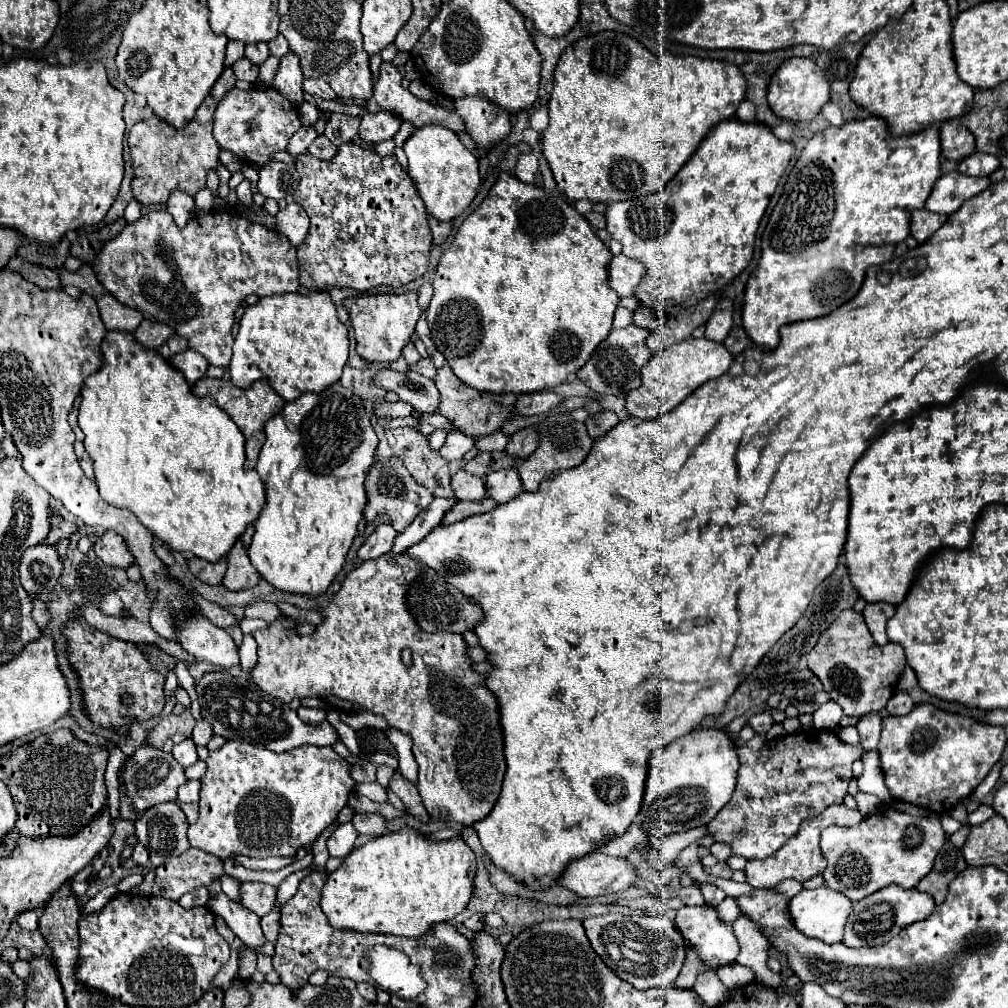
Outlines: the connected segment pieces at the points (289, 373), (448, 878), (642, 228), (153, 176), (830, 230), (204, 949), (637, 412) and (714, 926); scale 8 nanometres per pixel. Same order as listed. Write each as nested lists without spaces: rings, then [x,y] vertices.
[[[313,291],[309,295],[267,295],[259,297],[255,305],[249,305],[239,321],[229,377],[241,389],[249,387],[255,379],[267,377],[271,387],[285,401],[293,401],[303,393],[321,393],[339,381],[347,355],[347,327],[339,321],[327,291]]]
[[[413,827],[391,831],[389,835],[373,837],[363,847],[353,849],[343,865],[329,873],[321,895],[321,909],[329,917],[329,923],[337,929],[353,929],[361,933],[385,933],[399,937],[419,937],[431,923],[449,921],[463,913],[473,895],[473,879],[477,863],[471,847],[463,837],[449,841],[431,841]]]
[[[739,119],[721,121],[661,191],[611,203],[605,213],[607,231],[623,245],[625,257],[637,259],[647,267],[647,277],[637,287],[637,299],[657,313],[677,315],[737,277],[751,261],[757,227],[791,157],[793,143],[779,141],[769,125],[743,123]]]
[[[207,95],[201,107],[197,109],[193,121],[183,129],[171,127],[167,121],[163,121],[157,115],[133,125],[129,133],[129,147],[131,147],[133,167],[135,167],[133,195],[143,205],[165,203],[169,193],[175,189],[195,195],[197,189],[205,185],[207,171],[217,167],[219,151],[221,151],[211,135],[215,107],[217,107],[217,101],[211,95]]]
[[[867,117],[865,121],[859,121],[859,119],[853,119],[853,121],[847,121],[843,123],[839,129],[837,127],[827,127],[823,131],[819,131],[817,135],[813,135],[813,139],[807,143],[807,147],[803,149],[803,153],[799,155],[789,179],[787,179],[787,185],[785,185],[785,191],[779,199],[779,203],[775,205],[771,217],[769,217],[769,223],[767,223],[767,229],[761,237],[761,261],[755,269],[755,273],[749,277],[747,281],[747,287],[745,287],[745,303],[743,303],[743,329],[745,333],[749,335],[749,339],[755,343],[755,345],[761,345],[761,347],[767,347],[767,349],[775,349],[777,343],[779,343],[779,329],[787,323],[797,323],[797,321],[809,321],[809,319],[819,319],[819,317],[825,317],[827,313],[835,311],[837,307],[841,307],[843,303],[851,301],[857,291],[861,289],[861,283],[863,283],[863,277],[865,277],[865,271],[875,265],[873,261],[863,261],[861,255],[861,249],[863,247],[885,247],[885,245],[899,245],[901,241],[905,241],[909,237],[909,219],[911,219],[911,213],[915,209],[921,209],[925,207],[925,201],[935,185],[935,181],[941,177],[941,163],[939,163],[939,157],[941,157],[941,145],[939,145],[939,139],[937,139],[937,131],[939,127],[937,125],[931,125],[927,127],[925,131],[919,131],[919,133],[911,133],[911,135],[891,135],[889,129],[887,129],[887,123],[885,119],[881,117]]]
[[[115,895],[101,911],[95,911],[79,923],[79,965],[77,979],[107,995],[141,1007],[185,1007],[197,1001],[209,987],[217,971],[229,961],[229,945],[215,929],[215,915],[207,907],[185,909],[177,901],[157,899],[153,895]]]
[[[705,337],[685,339],[649,359],[649,363],[641,371],[641,379],[643,379],[641,387],[629,391],[627,395],[627,413],[641,419],[653,419],[665,415],[673,411],[679,403],[683,403],[697,387],[725,375],[731,363],[733,363],[733,355],[725,349],[723,343],[713,343]]]
[[[681,907],[677,909],[675,925],[681,935],[685,935],[685,939],[699,949],[701,959],[713,969],[735,963],[741,945],[733,927],[719,919],[715,907]]]

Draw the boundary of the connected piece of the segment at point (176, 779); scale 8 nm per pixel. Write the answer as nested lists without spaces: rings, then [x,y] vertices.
[[[151,745],[139,747],[133,753],[133,757],[129,757],[123,777],[125,777],[125,785],[127,785],[127,795],[133,799],[137,813],[143,813],[149,807],[163,803],[163,801],[175,801],[177,789],[189,781],[185,775],[185,769],[173,759],[171,753],[165,753]]]

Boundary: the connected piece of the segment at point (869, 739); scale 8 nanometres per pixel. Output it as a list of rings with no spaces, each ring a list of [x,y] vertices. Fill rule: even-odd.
[[[869,713],[869,715],[859,717],[857,731],[859,731],[859,737],[861,737],[863,749],[877,749],[879,733],[881,733],[881,717],[879,717],[879,713]]]

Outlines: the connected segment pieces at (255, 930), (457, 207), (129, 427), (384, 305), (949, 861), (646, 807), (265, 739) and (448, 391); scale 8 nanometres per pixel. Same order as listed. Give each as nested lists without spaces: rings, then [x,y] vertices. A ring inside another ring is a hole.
[[[219,893],[217,899],[209,903],[211,911],[225,919],[225,923],[231,927],[231,931],[251,949],[265,943],[259,917],[253,915],[249,909],[245,909],[241,903],[231,901],[225,893]]]
[[[425,125],[405,141],[403,151],[409,159],[409,175],[417,183],[417,191],[431,217],[439,221],[451,221],[461,215],[477,195],[481,185],[477,157],[459,141],[459,137],[439,125]]]
[[[107,331],[103,341],[101,341],[101,357],[103,363],[101,367],[85,379],[81,387],[81,405],[79,405],[79,427],[85,433],[85,449],[89,457],[93,459],[93,469],[95,469],[95,481],[99,487],[101,497],[115,505],[115,507],[125,507],[137,515],[137,519],[157,537],[161,539],[169,549],[181,551],[181,553],[193,553],[201,559],[207,561],[219,561],[223,555],[229,553],[237,537],[245,531],[249,523],[253,523],[265,503],[265,489],[261,483],[261,477],[255,473],[245,471],[245,439],[239,427],[231,421],[231,417],[219,409],[214,399],[211,397],[197,397],[191,393],[191,385],[185,383],[185,375],[177,371],[163,355],[157,351],[145,351],[145,347],[137,347],[137,339],[133,339],[133,333],[129,331]]]
[[[381,293],[381,295],[357,295],[343,301],[349,317],[351,327],[355,331],[357,353],[365,361],[379,361],[379,363],[393,363],[401,357],[403,347],[411,341],[415,333],[415,325],[423,315],[423,309],[417,303],[417,293]]]
[[[949,839],[945,841],[945,845],[941,847],[937,859],[935,859],[935,867],[929,875],[925,875],[925,879],[921,879],[921,883],[917,885],[919,891],[929,893],[937,903],[943,903],[947,893],[949,893],[949,883],[967,867],[967,861],[961,853],[961,849],[957,849]]]
[[[723,727],[691,731],[675,743],[655,751],[653,759],[649,761],[645,797],[637,821],[649,835],[659,839],[671,833],[707,825],[731,799],[737,783],[737,769],[739,759],[735,741]]]
[[[229,671],[205,673],[197,683],[197,695],[201,705],[201,717],[213,725],[215,735],[225,739],[243,741],[267,747],[275,753],[285,753],[299,745],[333,745],[339,741],[339,733],[327,721],[319,725],[303,723],[289,705],[263,693],[251,679],[235,677]]]
[[[445,365],[443,369],[437,371],[435,377],[437,389],[441,391],[441,405],[439,405],[439,413],[445,415],[447,419],[453,421],[453,425],[471,435],[471,437],[481,437],[481,435],[489,435],[493,431],[497,431],[499,427],[503,427],[503,423],[511,417],[509,409],[513,407],[517,395],[513,393],[487,393],[487,391],[477,391],[465,383],[461,383],[461,379],[457,379],[457,375],[453,375],[453,369],[449,365]]]

